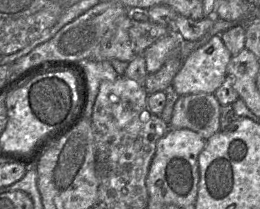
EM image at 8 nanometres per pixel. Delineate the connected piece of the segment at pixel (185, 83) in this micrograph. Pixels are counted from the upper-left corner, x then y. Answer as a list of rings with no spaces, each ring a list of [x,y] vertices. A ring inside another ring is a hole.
[[[220,35],[194,50],[174,76],[172,86],[179,96],[214,94],[227,79],[227,66],[232,55]]]

